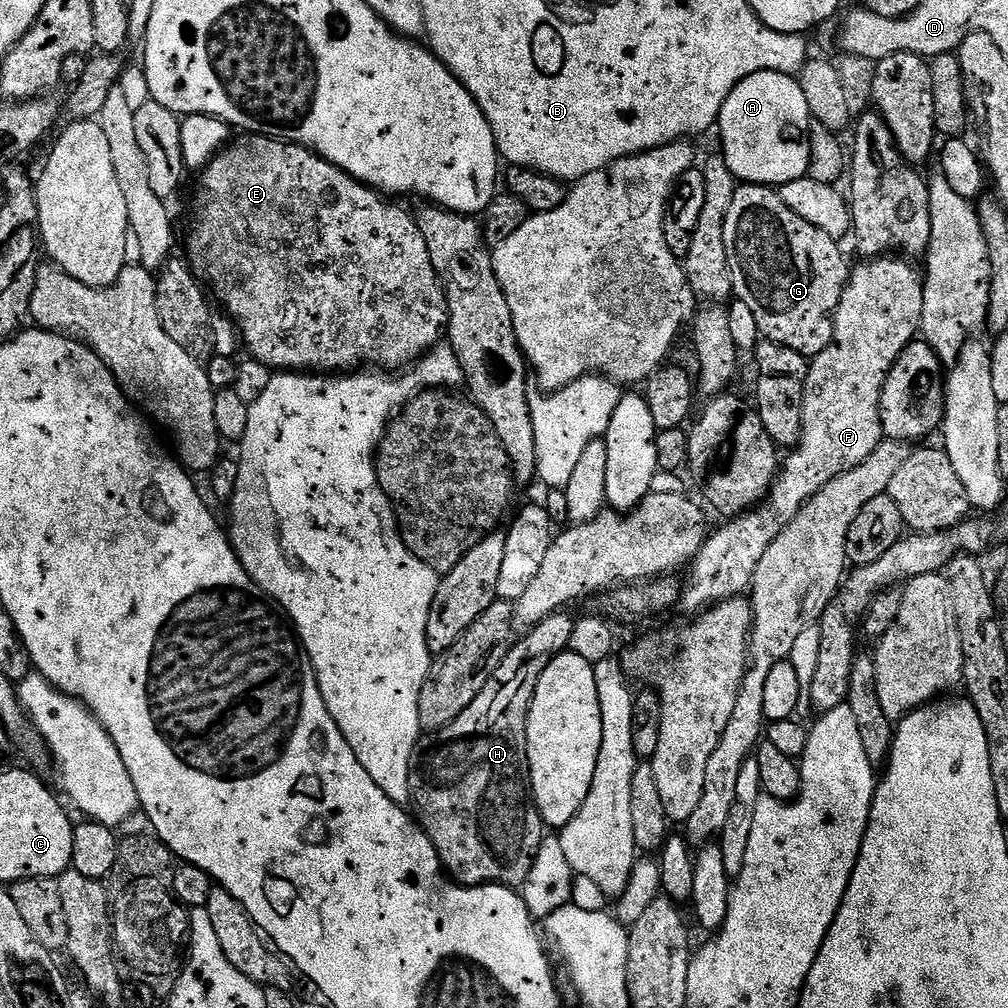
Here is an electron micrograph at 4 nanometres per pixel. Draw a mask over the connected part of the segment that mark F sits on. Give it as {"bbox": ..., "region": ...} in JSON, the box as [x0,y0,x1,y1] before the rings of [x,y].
{"bbox":[679,258,924,614],"region":[[[868,258],[851,269],[848,284],[844,287],[842,298],[838,302],[838,310],[836,311],[836,325],[834,326],[834,334],[830,346],[826,346],[826,350],[822,350],[822,354],[811,357],[808,366],[808,377],[806,378],[806,386],[804,387],[804,405],[802,406],[802,434],[800,435],[800,443],[791,449],[783,457],[782,467],[769,488],[766,499],[755,510],[743,512],[741,516],[731,517],[720,529],[713,531],[708,539],[704,541],[702,550],[697,554],[695,560],[690,565],[692,573],[688,576],[688,584],[683,585],[679,611],[692,612],[688,614],[699,614],[705,608],[711,608],[714,604],[721,604],[723,600],[733,600],[736,596],[744,596],[751,589],[752,579],[754,578],[754,570],[758,570],[758,562],[762,562],[762,554],[766,554],[766,550],[770,550],[770,542],[774,542],[774,538],[778,538],[778,534],[782,534],[782,530],[786,530],[786,526],[790,526],[792,519],[798,514],[798,510],[810,498],[814,498],[814,494],[818,494],[818,490],[825,488],[830,482],[834,482],[834,478],[838,478],[842,474],[846,474],[850,470],[854,470],[854,466],[862,466],[862,462],[866,462],[866,458],[870,458],[870,454],[874,454],[874,450],[878,450],[880,443],[885,440],[884,427],[882,426],[882,418],[880,417],[880,392],[884,388],[886,378],[892,371],[894,362],[906,350],[906,346],[913,343],[917,339],[920,331],[920,319],[922,318],[922,294],[924,293],[924,282],[919,271],[916,272],[911,268],[909,261],[904,258]]]}

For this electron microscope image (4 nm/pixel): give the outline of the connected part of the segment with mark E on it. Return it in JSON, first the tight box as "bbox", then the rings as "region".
{"bbox":[186,134,448,374],"region":[[[255,134],[240,139],[244,140],[233,139],[225,144],[199,173],[200,181],[192,196],[186,263],[195,272],[196,279],[206,285],[214,300],[216,295],[217,302],[229,312],[225,313],[234,321],[239,339],[243,347],[244,344],[248,347],[247,355],[251,359],[273,370],[305,374],[348,374],[365,366],[375,366],[380,370],[404,370],[445,339],[448,331],[448,299],[444,284],[434,270],[434,262],[430,262],[426,238],[422,238],[422,230],[416,225],[416,217],[411,211],[399,208],[396,205],[399,203],[385,198],[376,189],[369,188],[301,144]]]}

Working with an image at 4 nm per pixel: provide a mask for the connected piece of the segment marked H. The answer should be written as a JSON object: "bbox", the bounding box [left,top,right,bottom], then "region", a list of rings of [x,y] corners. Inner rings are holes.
{"bbox":[410,610,576,889],"region":[[[561,610],[552,616],[547,616],[541,624],[531,625],[525,631],[528,633],[521,640],[519,637],[513,643],[512,649],[506,654],[498,670],[494,670],[486,686],[482,686],[478,698],[474,698],[474,702],[470,702],[470,706],[466,706],[466,710],[462,710],[462,714],[458,714],[458,718],[450,722],[450,726],[446,726],[441,732],[421,735],[416,742],[416,749],[410,758],[410,812],[421,830],[430,838],[430,842],[434,842],[434,850],[438,850],[438,858],[445,872],[463,887],[477,888],[480,884],[502,884],[505,888],[519,889],[527,882],[527,876],[530,874],[531,867],[534,866],[535,856],[546,837],[546,825],[536,809],[536,801],[532,798],[532,785],[528,779],[528,711],[532,705],[538,682],[542,678],[542,670],[546,670],[546,666],[550,666],[554,657],[569,647],[576,620],[568,617],[568,614],[567,611]]]}

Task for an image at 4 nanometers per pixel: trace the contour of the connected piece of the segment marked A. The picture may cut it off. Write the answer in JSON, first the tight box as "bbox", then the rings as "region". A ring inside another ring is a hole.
{"bbox":[718,72,813,186],"region":[[[759,72],[750,74],[734,90],[730,90],[730,98],[720,111],[718,133],[726,166],[734,173],[737,181],[746,184],[762,184],[779,186],[786,182],[794,182],[808,174],[810,166],[810,126],[813,119],[810,106],[806,106],[806,94],[802,94],[802,86],[795,75],[786,72]]]}

